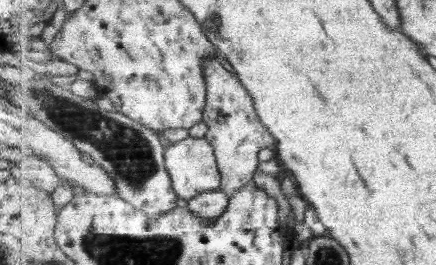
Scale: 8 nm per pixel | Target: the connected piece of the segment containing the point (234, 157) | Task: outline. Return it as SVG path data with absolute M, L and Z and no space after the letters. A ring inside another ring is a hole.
M208 59L204 63L207 83L207 106L203 123L208 127L204 135L214 146L219 169L221 170L221 190L231 197L241 191L254 179L259 169L259 153L264 147L273 147L277 141L273 134L261 123L253 97L238 79L236 71L228 71L218 59Z

